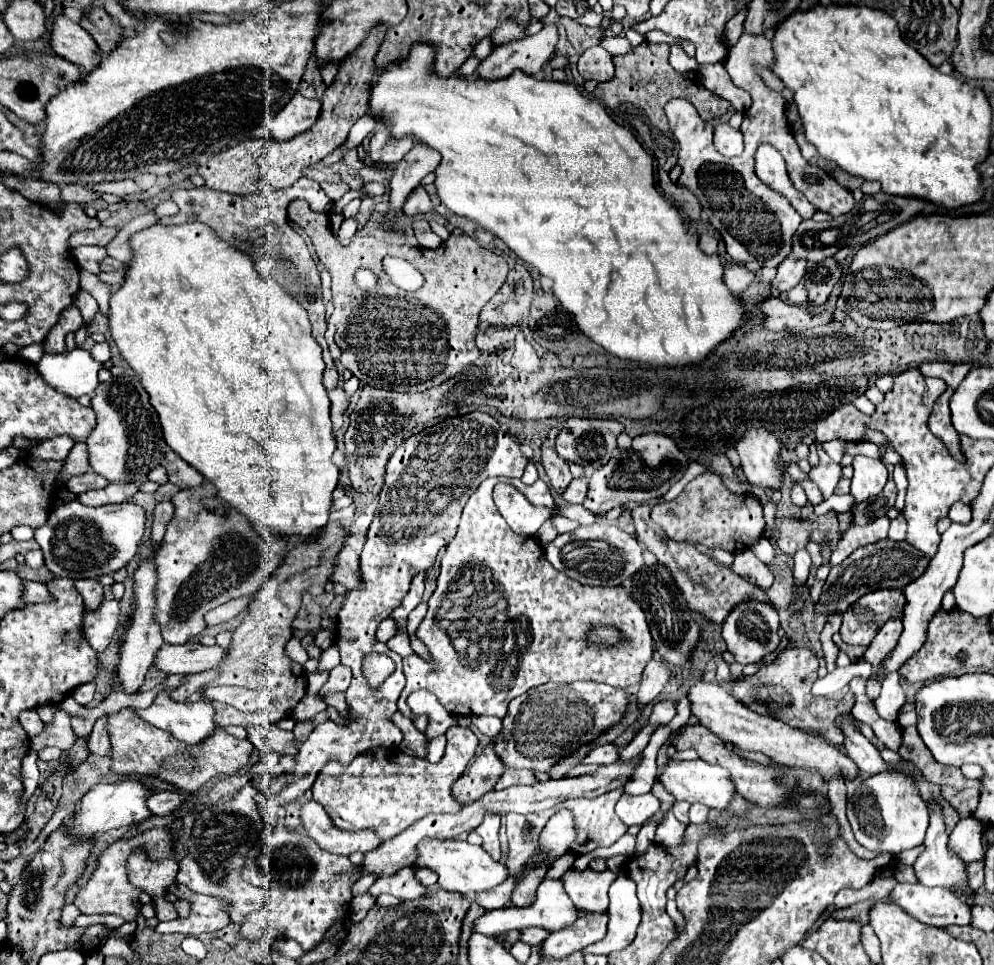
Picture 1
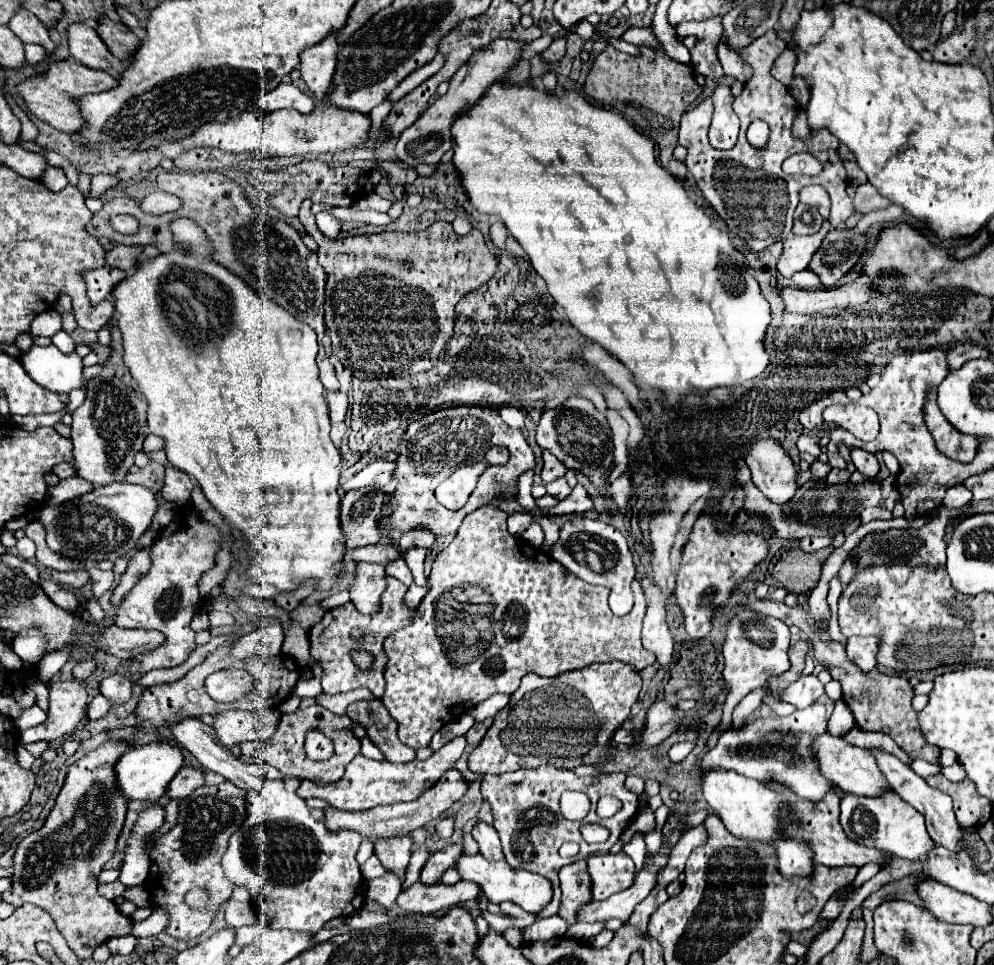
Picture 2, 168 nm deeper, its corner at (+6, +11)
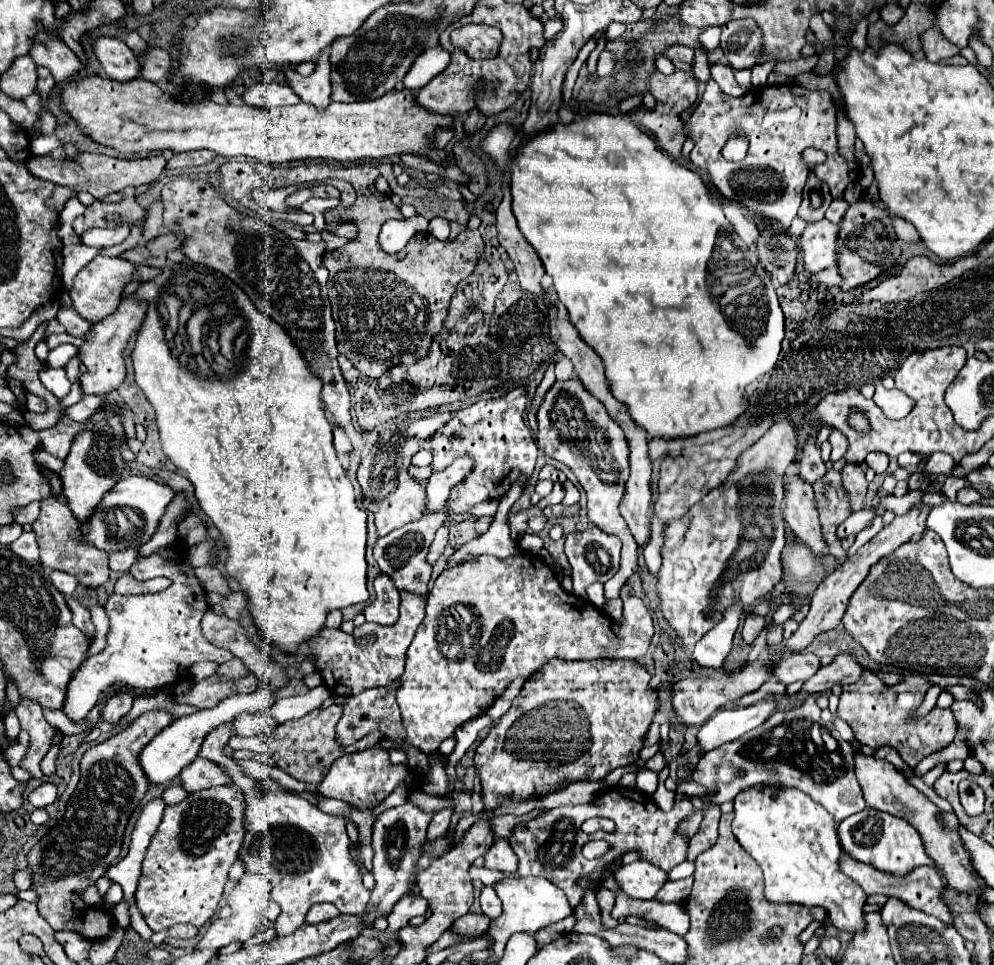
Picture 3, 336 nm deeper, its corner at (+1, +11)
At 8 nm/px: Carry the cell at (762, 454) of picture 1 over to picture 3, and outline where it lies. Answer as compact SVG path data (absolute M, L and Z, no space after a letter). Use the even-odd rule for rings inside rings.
M788 475L784 479L784 519L796 537L806 541L816 555L826 555L826 543L820 533L820 521L814 501L812 485L802 481L800 475Z

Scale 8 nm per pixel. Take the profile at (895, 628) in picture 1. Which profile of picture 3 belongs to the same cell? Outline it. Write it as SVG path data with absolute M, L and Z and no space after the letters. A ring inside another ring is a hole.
M840 653L834 657L834 661L826 667L820 667L816 671L814 677L810 677L804 687L800 689L800 693L786 697L786 699L778 699L778 705L782 711L796 707L798 701L806 699L808 693L822 693L824 689L830 689L832 685L846 685L846 683L854 683L860 679L864 667L858 663L858 659L852 653Z

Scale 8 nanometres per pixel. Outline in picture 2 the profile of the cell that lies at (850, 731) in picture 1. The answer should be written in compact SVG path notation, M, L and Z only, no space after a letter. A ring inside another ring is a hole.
M871 749L871 753L873 753L873 757L877 759L877 765L879 765L879 769L883 771L883 775L887 777L891 789L893 789L905 803L909 803L911 807L915 807L915 809L925 817L925 827L927 827L929 837L931 837L937 845L941 845L941 847L945 847L945 849L967 849L967 847L963 845L961 827L959 827L959 823L957 823L957 819L955 819L955 813L953 813L951 797L945 795L945 793L941 793L941 791L937 791L937 789L933 789L933 787L929 787L923 777L919 777L911 767L907 767L905 763L901 763L897 757L893 757L893 755L889 755L889 753L883 753L883 751L879 751L879 749Z

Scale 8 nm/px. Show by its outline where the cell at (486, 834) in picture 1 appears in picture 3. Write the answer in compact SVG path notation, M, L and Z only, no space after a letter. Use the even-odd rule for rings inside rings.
M496 839L486 851L484 859L486 859L486 865L484 865L486 869L498 869L508 873L516 873L518 869L518 857L514 855L506 839Z

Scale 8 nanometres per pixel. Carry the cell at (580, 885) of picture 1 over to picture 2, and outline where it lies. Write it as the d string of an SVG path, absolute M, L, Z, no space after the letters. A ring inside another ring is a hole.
M623 851L591 855L589 857L589 875L593 879L593 899L605 899L633 885L635 863Z

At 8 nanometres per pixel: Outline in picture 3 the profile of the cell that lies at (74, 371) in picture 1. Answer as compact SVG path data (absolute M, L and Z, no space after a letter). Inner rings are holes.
M46 361L42 363L42 371L40 371L40 381L42 385L52 391L56 397L66 397L70 393L70 379L66 377L66 369L64 367L50 367Z

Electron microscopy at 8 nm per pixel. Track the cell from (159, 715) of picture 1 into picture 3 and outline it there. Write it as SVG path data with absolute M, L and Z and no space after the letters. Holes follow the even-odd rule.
M222 725L212 729L200 749L200 757L214 761L218 767L222 767L226 771L226 775L232 779L232 783L236 787L240 787L246 795L246 835L242 841L242 849L240 849L240 861L244 863L248 873L262 873L270 879L272 891L270 897L280 905L282 913L276 919L276 933L278 935L290 935L294 933L294 929L298 929L298 925L304 923L304 917L308 913L308 909L316 903L334 903L338 907L340 913L344 915L360 915L366 909L366 903L370 899L370 891L364 887L362 883L362 873L356 867L356 863L350 857L350 837L346 833L346 821L342 817L336 815L328 815L324 811L320 811L316 805L312 805L308 799L304 797L296 797L294 791L290 793L288 787L282 787L278 781L258 781L254 777L250 777L244 767L240 767L232 757L228 757L224 753L224 747L228 745L228 739L232 737L230 727Z

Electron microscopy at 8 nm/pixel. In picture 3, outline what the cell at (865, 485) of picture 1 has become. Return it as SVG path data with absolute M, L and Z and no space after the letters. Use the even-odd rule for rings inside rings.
M870 453L866 457L866 463L876 473L886 473L886 469L888 469L888 457L886 457L886 453Z

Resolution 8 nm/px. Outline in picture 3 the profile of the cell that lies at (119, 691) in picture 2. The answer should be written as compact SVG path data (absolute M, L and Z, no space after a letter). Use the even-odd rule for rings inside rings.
M118 693L108 699L104 707L104 721L116 723L120 717L124 717L132 709L132 695L130 693Z

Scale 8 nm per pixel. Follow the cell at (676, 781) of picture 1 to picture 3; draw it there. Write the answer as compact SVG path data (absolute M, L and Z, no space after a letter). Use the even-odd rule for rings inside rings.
M772 785L748 787L734 797L732 831L738 843L756 859L766 879L766 899L774 903L820 905L828 911L838 929L856 933L864 927L862 907L866 893L862 887L840 873L838 857L842 853L836 821L798 789Z

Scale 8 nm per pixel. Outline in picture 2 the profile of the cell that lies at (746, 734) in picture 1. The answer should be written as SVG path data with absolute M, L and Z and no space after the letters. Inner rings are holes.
M829 733L819 735L813 745L815 751L815 761L819 765L819 771L833 781L837 787L841 787L845 793L853 793L859 797L881 797L881 793L889 791L889 783L885 781L885 775L881 769L877 769L877 763L873 761L873 755L867 749L859 749L851 743L847 743L841 737L833 737Z

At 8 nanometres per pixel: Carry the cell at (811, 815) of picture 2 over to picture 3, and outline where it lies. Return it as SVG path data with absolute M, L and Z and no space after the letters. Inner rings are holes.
M842 851L842 857L838 861L838 867L844 875L852 877L868 895L874 895L874 893L882 893L886 897L896 897L900 901L904 901L906 905L910 907L916 907L916 909L922 909L924 913L930 913L938 919L942 919L944 923L950 923L950 913L948 913L948 907L946 903L940 899L940 889L942 889L942 877L940 873L934 869L934 867L916 867L912 869L910 873L906 873L904 877L900 875L892 875L892 873L886 873L886 871L880 871L880 869L874 869L872 865L868 863L860 863L856 861L854 857L850 857L848 853Z

